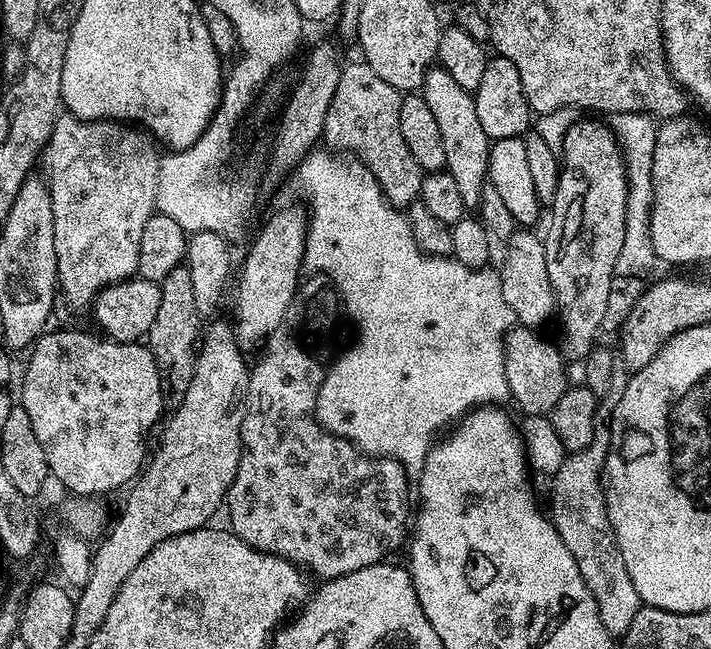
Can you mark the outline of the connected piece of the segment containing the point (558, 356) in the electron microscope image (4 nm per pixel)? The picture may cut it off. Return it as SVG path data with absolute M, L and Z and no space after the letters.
M513 326L504 336L504 383L509 397L516 399L522 413L528 416L548 416L558 398L570 387L568 372L564 369L566 357L535 328Z

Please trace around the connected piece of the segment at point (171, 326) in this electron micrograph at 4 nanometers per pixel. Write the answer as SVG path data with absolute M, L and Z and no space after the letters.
M187 266L170 270L170 274L159 281L159 286L162 303L158 305L154 326L150 326L148 331L146 347L152 352L161 377L166 378L167 387L171 391L173 388L176 394L182 394L190 386L190 378L194 374L198 345L202 340L202 317L194 303L194 289Z

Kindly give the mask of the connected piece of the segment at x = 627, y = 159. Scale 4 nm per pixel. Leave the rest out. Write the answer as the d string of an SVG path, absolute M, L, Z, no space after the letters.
M618 112L611 117L610 127L616 134L624 153L624 168L628 171L628 205L626 206L626 238L616 263L617 277L644 276L658 264L654 242L650 238L652 213L652 175L654 174L654 142L657 121L647 112Z

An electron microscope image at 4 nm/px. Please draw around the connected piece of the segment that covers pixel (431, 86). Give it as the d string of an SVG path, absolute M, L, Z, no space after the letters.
M433 66L424 75L422 95L426 106L434 113L438 130L442 134L442 146L446 150L446 171L454 178L458 190L462 193L465 209L479 209L482 190L488 178L488 150L490 141L486 130L478 123L476 98L471 91L463 89L454 82L446 69Z

